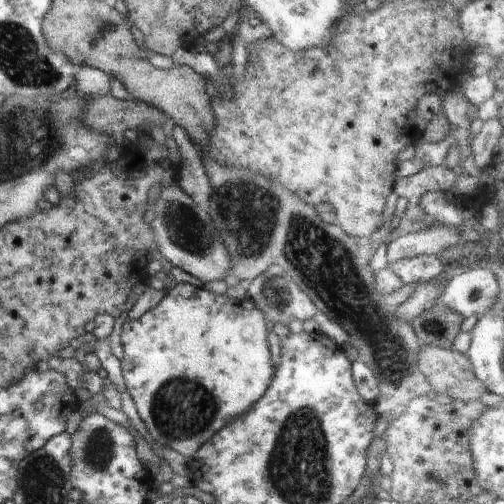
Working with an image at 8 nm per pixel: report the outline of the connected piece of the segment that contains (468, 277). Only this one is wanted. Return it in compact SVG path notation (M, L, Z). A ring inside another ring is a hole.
M468 262L468 270L447 281L438 302L466 318L484 313L498 294L499 285L494 269L474 266Z

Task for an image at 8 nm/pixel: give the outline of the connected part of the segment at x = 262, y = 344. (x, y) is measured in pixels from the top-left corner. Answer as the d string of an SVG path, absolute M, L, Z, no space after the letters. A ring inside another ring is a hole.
M187 283L176 284L155 308L142 314L138 320L127 319L122 326L122 347L124 347L124 357L121 359L122 381L126 386L127 394L134 402L140 419L144 422L153 440L162 447L172 448L182 456L190 458L214 434L217 434L222 428L242 417L251 407L254 407L254 404L257 404L258 400L261 400L266 393L275 372L271 363L268 335L265 319L259 308L255 308L246 302L234 300L227 295L215 295L204 287L199 288Z

